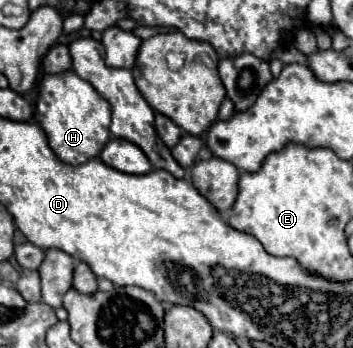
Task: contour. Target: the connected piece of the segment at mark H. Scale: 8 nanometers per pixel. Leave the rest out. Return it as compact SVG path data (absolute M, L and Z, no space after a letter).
M73 71L45 75L39 83L37 121L47 133L55 155L69 165L81 165L99 157L101 149L109 141L111 105L93 89L91 83L85 83Z

